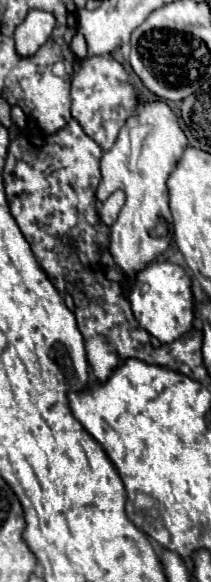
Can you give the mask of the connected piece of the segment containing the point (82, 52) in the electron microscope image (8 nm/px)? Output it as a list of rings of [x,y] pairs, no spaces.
[[[76,33],[71,43],[71,49],[75,56],[79,59],[84,58],[87,54],[87,44],[84,36],[80,33]]]

